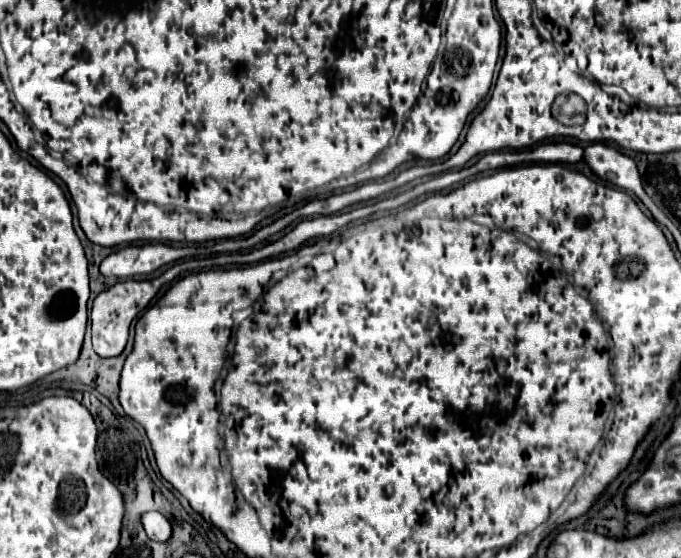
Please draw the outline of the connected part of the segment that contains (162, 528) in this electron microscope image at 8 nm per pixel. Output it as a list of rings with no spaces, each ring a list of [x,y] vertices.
[[[148,511],[144,513],[142,517],[142,525],[144,525],[144,531],[148,533],[148,537],[152,541],[168,541],[170,535],[172,535],[172,529],[170,529],[170,523],[166,521],[166,517],[158,511]]]

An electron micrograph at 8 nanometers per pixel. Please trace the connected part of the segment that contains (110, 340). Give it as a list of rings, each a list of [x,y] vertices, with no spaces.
[[[180,263],[170,267],[168,271],[164,271],[160,277],[156,279],[146,279],[146,281],[124,281],[124,283],[116,283],[114,287],[102,291],[92,305],[92,313],[90,313],[90,327],[92,327],[92,343],[94,343],[94,351],[100,357],[118,357],[128,341],[128,329],[132,319],[148,307],[150,299],[160,291],[162,285],[170,283],[172,279],[176,279],[180,275]]]

